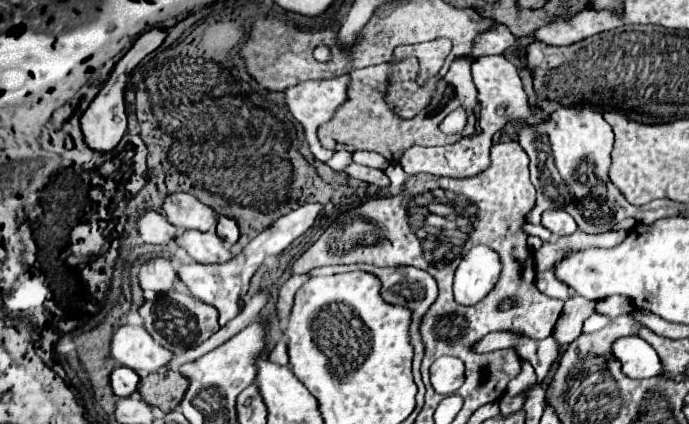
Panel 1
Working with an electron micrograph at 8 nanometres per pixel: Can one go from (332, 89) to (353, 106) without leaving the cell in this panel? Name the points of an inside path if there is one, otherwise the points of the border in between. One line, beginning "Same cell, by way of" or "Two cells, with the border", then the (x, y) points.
Two cells, with the border (319, 142), (317, 132), (320, 125), (327, 123), (335, 115), (337, 108), (347, 99), (346, 89), (350, 75)

